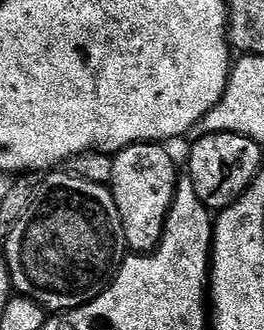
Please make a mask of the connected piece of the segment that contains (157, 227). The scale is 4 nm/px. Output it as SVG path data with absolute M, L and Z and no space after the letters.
M135 143L115 152L110 190L122 217L125 244L136 253L152 253L164 236L168 214L176 196L176 163L160 143Z

